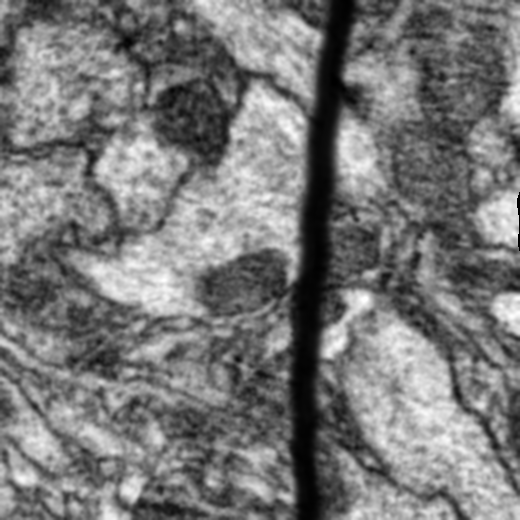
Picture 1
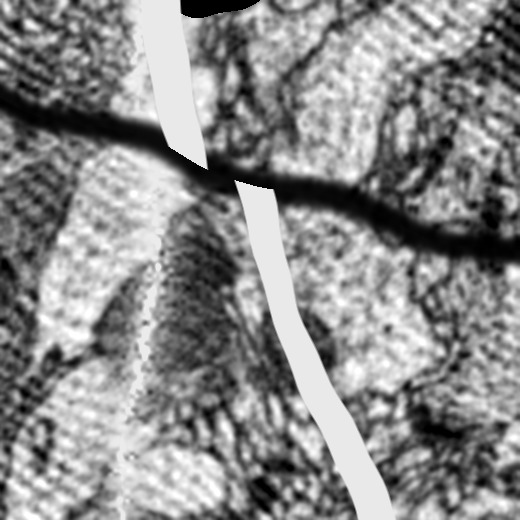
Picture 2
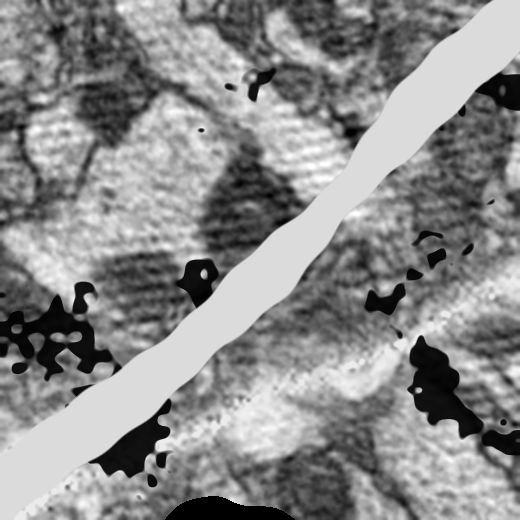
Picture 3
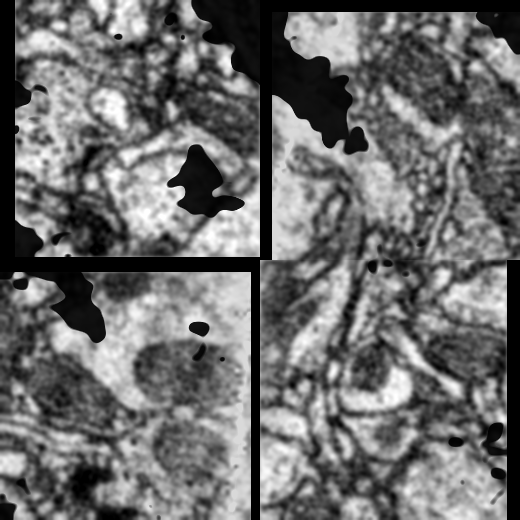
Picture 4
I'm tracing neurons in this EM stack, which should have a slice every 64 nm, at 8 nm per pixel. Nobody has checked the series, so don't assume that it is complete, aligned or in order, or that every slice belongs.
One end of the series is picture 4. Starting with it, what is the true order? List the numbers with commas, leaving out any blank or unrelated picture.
4, 3, 1, 2

